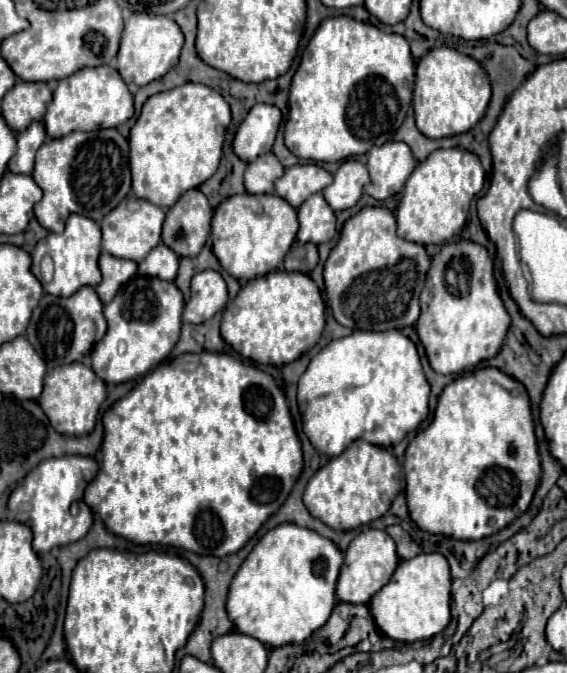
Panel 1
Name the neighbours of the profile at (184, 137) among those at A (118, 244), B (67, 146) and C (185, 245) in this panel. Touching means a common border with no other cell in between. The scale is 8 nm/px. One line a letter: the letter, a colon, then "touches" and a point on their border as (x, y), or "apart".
A: touches (147, 200)
B: touches (129, 165)
C: touches (180, 196)

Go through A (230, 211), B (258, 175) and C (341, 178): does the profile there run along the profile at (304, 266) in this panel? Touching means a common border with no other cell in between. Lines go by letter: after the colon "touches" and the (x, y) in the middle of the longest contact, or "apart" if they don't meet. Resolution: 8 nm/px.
A: touches (286, 254)
B: apart
C: apart

